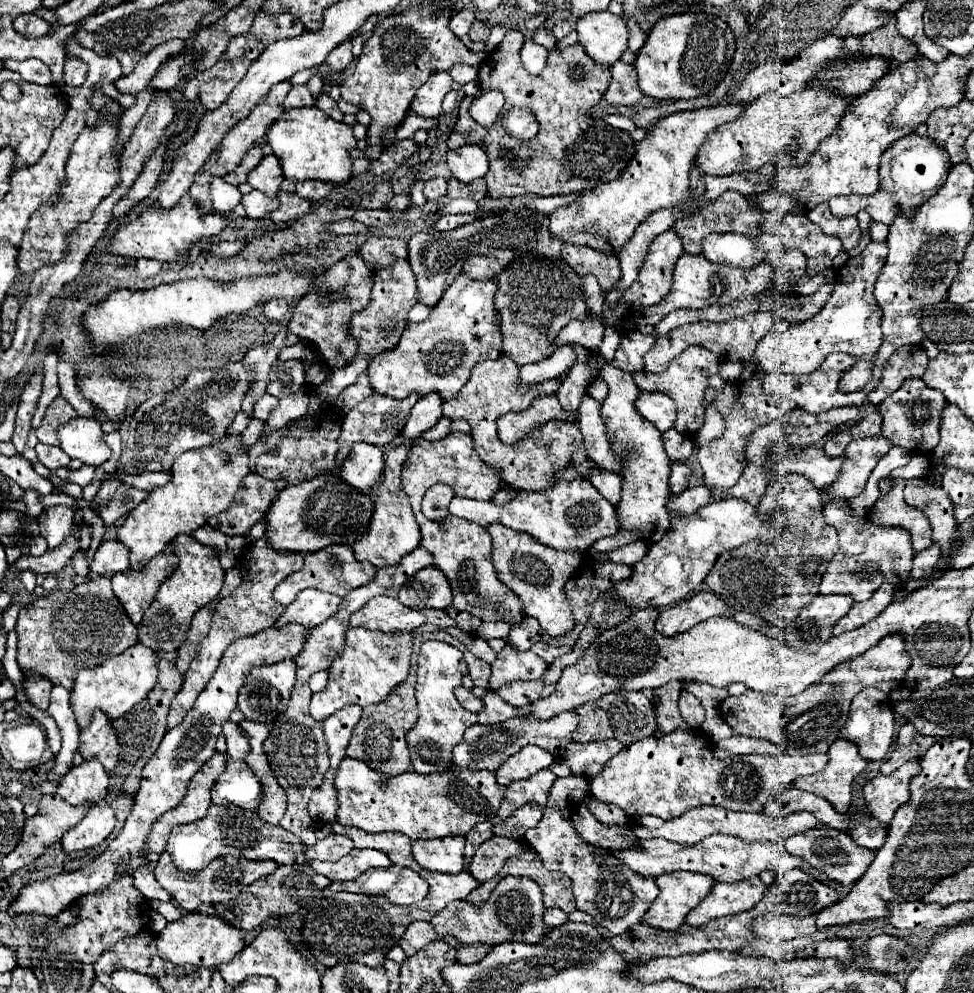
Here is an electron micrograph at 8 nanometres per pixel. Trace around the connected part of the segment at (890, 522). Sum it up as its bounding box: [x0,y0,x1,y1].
[868,479,932,551]

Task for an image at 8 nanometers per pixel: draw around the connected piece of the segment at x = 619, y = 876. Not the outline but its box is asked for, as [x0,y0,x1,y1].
[524,775,658,935]

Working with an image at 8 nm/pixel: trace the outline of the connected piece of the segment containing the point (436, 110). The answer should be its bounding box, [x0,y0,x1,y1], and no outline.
[410,71,452,117]

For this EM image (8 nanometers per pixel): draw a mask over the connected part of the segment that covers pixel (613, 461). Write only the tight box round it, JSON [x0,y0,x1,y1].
[578,395,624,473]

